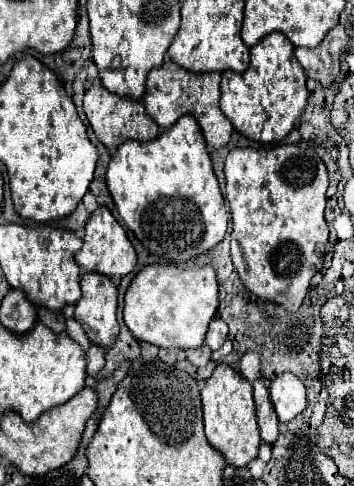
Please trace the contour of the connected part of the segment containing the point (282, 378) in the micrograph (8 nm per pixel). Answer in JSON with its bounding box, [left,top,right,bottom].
[270,372,306,422]

